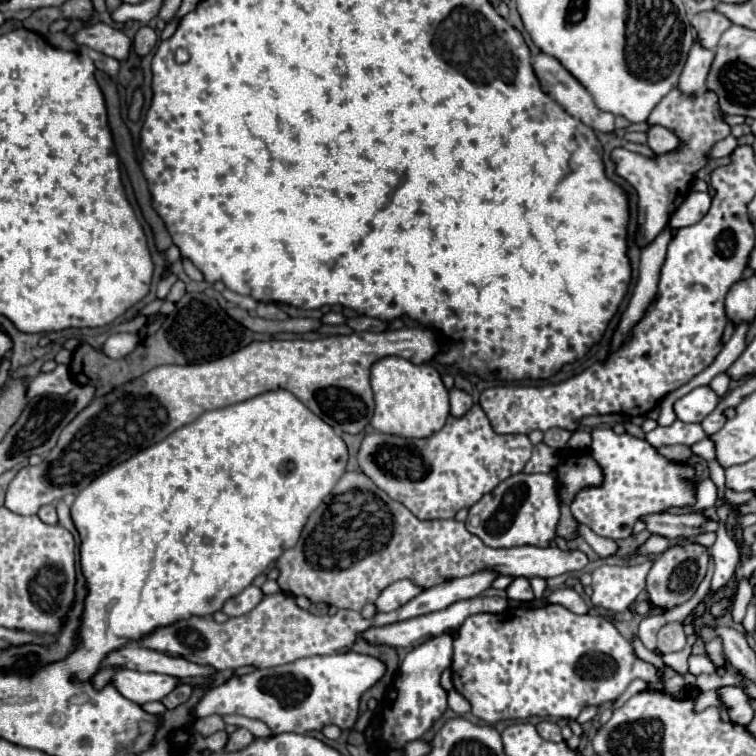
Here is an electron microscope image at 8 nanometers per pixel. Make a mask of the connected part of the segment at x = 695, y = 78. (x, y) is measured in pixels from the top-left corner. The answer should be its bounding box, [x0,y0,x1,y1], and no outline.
[677,40,713,94]

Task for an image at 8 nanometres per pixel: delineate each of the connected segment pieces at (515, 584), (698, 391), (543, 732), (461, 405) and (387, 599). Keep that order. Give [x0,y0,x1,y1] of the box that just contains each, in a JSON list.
[[505,578,535,602],[673,386,719,422],[537,722,563,742],[449,388,473,418],[375,580,421,612]]

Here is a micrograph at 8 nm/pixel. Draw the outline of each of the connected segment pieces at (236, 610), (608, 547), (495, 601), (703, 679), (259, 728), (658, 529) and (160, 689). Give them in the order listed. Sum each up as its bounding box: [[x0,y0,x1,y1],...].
[[223,586,263,616],[579,526,617,558],[361,598,507,648],[697,674,741,692],[223,716,271,738],[641,512,717,540],[91,666,177,704]]

